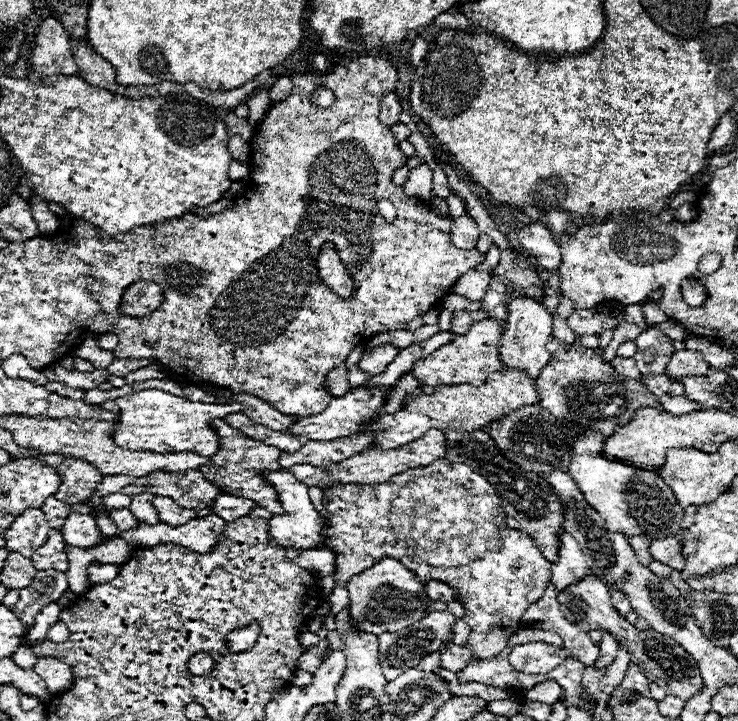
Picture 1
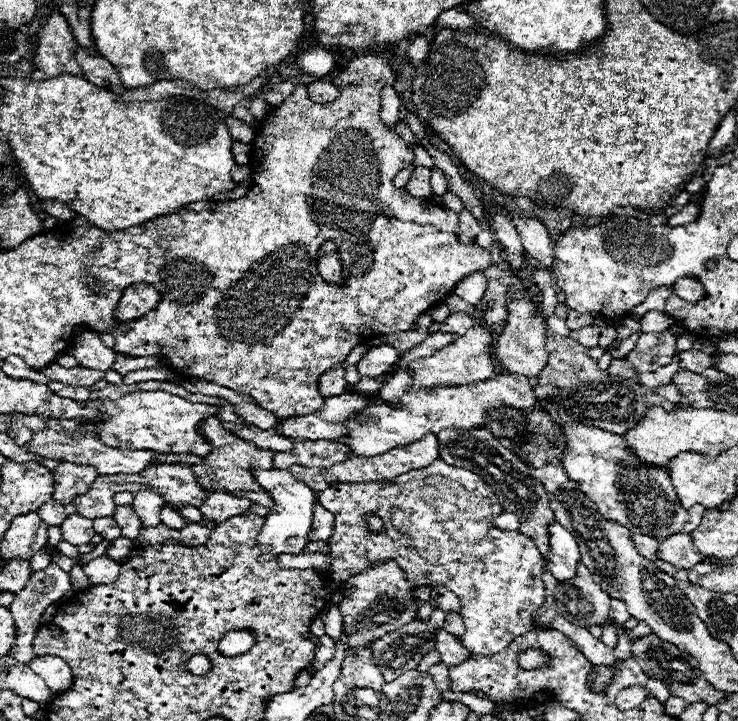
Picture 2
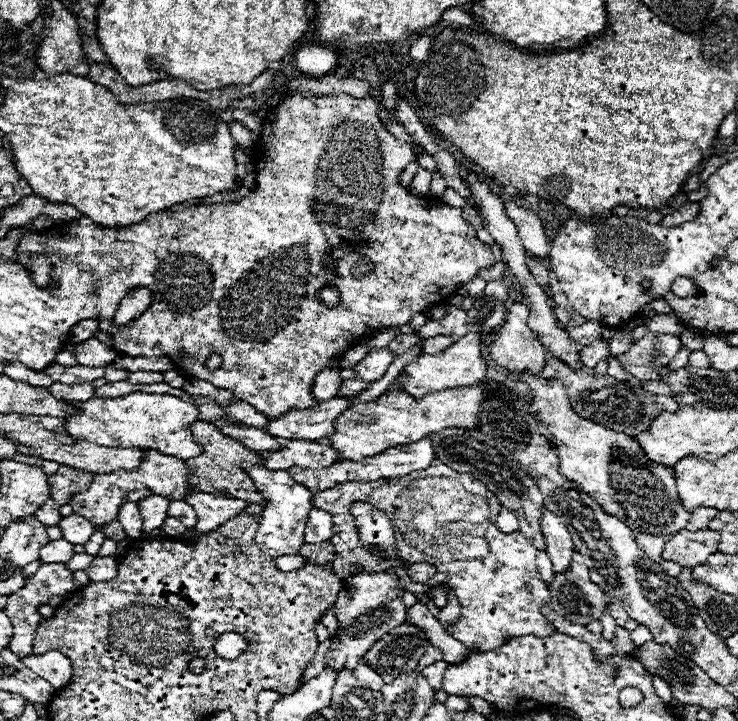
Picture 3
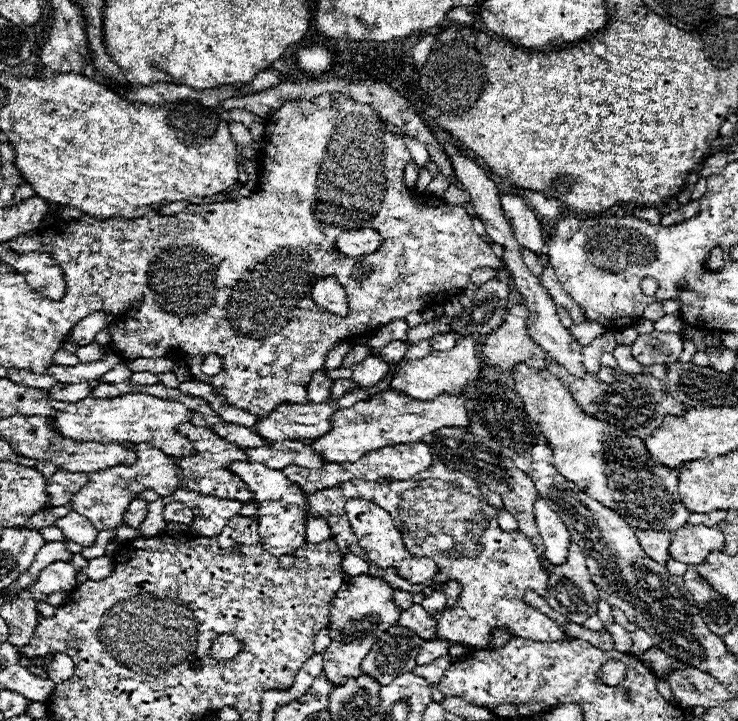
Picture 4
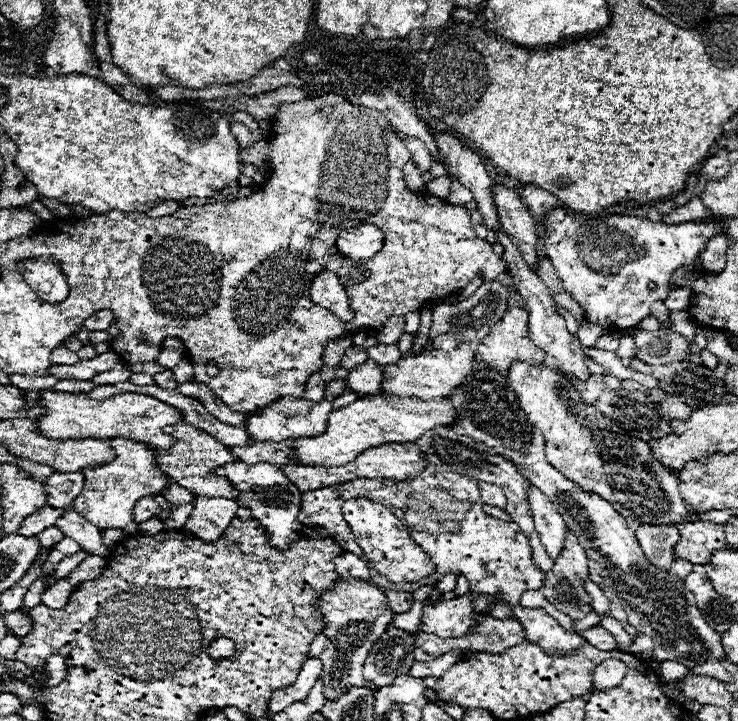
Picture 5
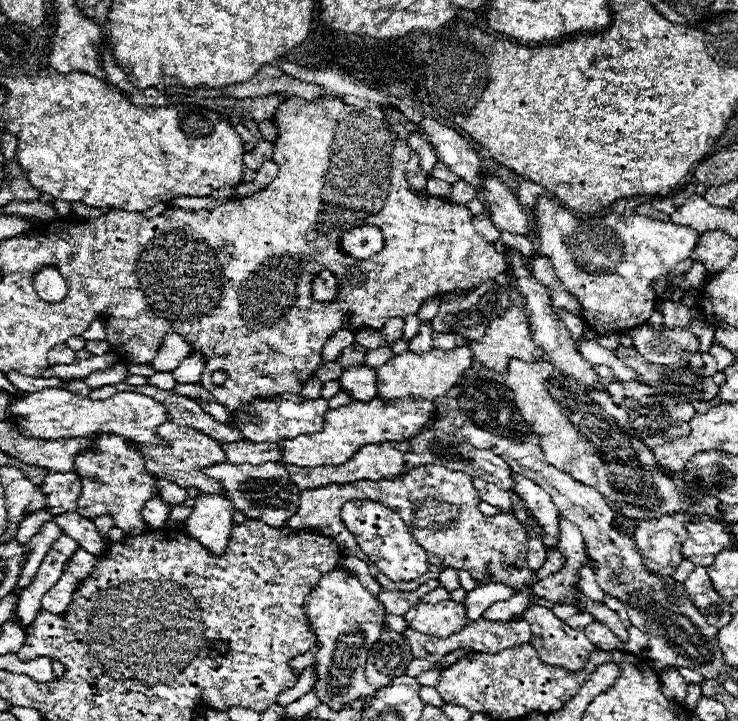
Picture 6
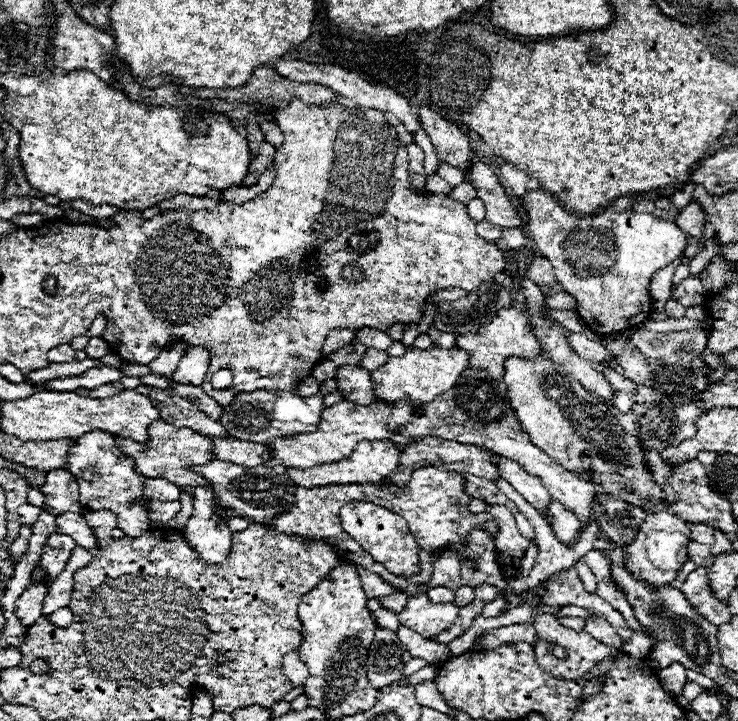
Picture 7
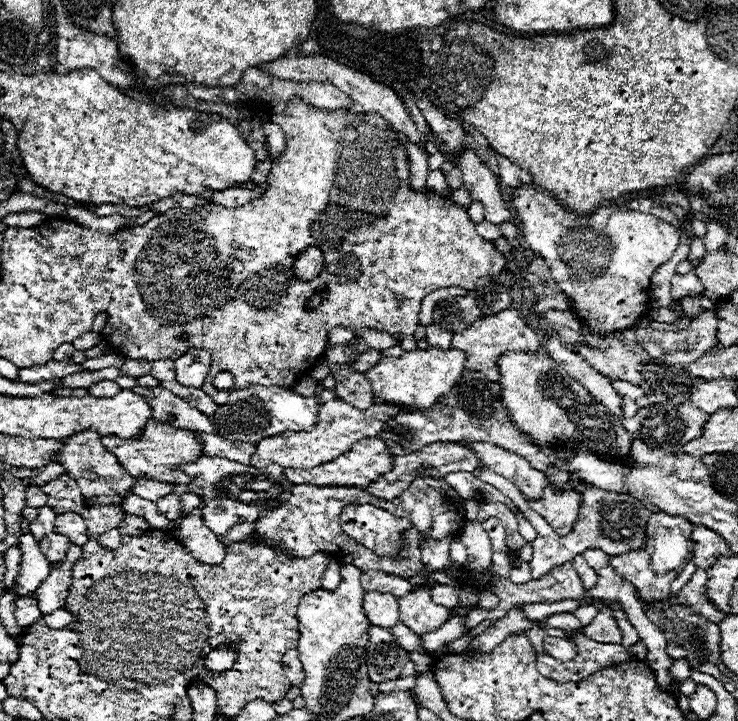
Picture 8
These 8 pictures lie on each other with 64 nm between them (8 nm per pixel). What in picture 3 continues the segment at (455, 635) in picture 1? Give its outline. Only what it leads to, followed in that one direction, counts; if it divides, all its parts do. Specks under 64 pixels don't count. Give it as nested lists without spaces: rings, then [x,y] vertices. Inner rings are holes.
[[[436,584],[436,586],[430,586],[430,590],[436,590],[436,588],[440,588],[440,586],[448,590],[448,606],[438,612],[438,620],[440,620],[442,624],[452,624],[452,622],[460,616],[460,612],[458,612],[460,606],[458,606],[456,594],[454,594],[454,590],[452,590],[450,586],[446,586],[446,584]]]

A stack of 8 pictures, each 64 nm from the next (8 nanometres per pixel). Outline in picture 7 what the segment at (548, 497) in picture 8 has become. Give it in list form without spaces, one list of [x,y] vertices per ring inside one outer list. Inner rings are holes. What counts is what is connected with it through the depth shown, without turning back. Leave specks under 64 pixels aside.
[[[550,500],[548,504],[548,516],[554,528],[554,534],[558,536],[558,540],[562,542],[572,542],[578,534],[580,534],[580,520],[576,518],[574,512],[566,510],[564,504],[560,500]]]

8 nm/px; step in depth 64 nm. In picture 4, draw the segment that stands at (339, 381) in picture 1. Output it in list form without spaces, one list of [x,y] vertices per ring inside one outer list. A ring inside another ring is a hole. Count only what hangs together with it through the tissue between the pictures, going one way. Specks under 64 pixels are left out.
[[[324,370],[314,372],[314,376],[310,378],[310,384],[308,384],[308,400],[326,402],[330,398],[330,388],[332,388],[332,380],[326,378]]]

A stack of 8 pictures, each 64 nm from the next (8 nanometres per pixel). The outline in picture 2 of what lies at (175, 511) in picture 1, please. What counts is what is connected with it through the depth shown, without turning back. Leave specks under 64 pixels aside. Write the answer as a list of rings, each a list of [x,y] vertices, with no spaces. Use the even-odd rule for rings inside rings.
[[[166,504],[166,508],[162,510],[162,524],[172,528],[172,530],[180,530],[180,528],[184,528],[186,522],[184,522],[184,518],[178,512],[172,510],[170,504]]]

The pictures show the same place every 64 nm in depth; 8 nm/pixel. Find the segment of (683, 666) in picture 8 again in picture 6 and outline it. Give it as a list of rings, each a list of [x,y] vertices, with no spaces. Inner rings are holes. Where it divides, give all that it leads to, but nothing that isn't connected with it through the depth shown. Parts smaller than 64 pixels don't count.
[[[670,668],[670,670],[660,670],[658,678],[662,682],[662,692],[672,698],[674,702],[684,702],[686,698],[686,686],[688,682],[682,678],[682,674],[678,672],[678,668]]]

